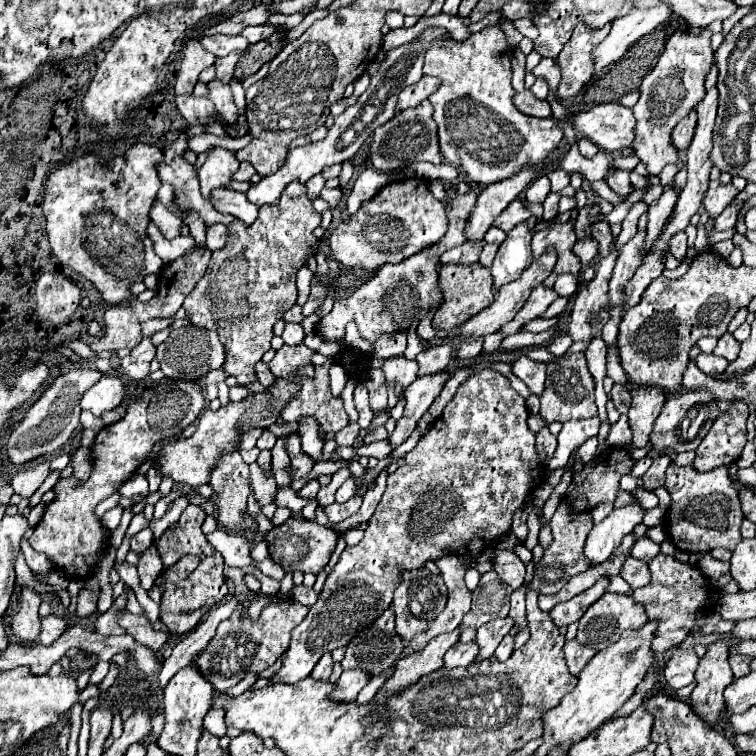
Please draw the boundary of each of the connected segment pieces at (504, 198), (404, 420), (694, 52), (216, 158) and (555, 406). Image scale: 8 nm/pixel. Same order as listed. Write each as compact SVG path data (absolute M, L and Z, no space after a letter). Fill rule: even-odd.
M524 168L516 176L484 188L476 200L474 210L468 216L466 240L484 240L488 228L494 224L500 212L512 200L516 200L520 192L524 192L524 188L532 182L532 178L534 178L534 170Z
M438 372L432 376L424 376L424 378L416 378L404 392L406 396L406 408L402 418L396 422L394 432L388 436L388 442L392 446L400 446L414 430L416 422L422 418L422 414L428 410L428 406L432 404L432 400L440 394L444 382L448 380L446 372Z
M704 30L702 36L694 36L688 32L676 32L668 42L666 50L660 56L658 64L644 76L640 84L640 100L632 108L636 118L636 140L632 142L634 154L646 164L650 174L660 174L664 166L678 164L678 152L672 144L672 128L688 116L692 108L696 108L706 96L706 74L714 64L714 52L710 48L710 30ZM674 98L678 98L678 112L672 112Z
M214 148L210 150L206 162L198 170L200 178L200 192L206 200L212 200L212 190L228 186L232 182L234 172L238 170L240 162L236 160L234 152L224 150L224 148Z
M584 352L560 356L552 362L548 362L548 376L546 376L546 390L540 396L540 416L546 424L550 422L568 422L568 420L582 420L582 418L594 418L596 404L594 404L594 380L586 366Z

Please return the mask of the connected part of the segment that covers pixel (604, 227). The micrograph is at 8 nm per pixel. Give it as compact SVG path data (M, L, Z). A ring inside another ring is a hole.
M596 222L592 224L592 236L600 242L600 256L608 254L608 248L612 246L612 234L610 234L610 224L608 222Z

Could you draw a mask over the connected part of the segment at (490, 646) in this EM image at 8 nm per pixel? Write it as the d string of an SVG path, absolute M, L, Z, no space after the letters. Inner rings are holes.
M510 618L492 620L476 630L476 644L480 646L480 656L476 656L476 662L482 662L484 658L490 658L494 654L494 648L502 642L502 638L512 630Z

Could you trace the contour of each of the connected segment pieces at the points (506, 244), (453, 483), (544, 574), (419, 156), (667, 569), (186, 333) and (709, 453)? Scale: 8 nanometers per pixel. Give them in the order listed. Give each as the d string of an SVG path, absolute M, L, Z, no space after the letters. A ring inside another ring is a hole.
M530 216L530 220L520 222L514 230L510 230L506 240L500 244L494 264L490 268L492 278L494 278L494 288L516 280L532 262L530 240L536 232L534 230L536 224L538 224L538 218Z
M484 368L474 372L458 386L442 416L434 420L416 448L404 456L404 466L388 476L386 492L376 506L376 512L368 520L362 542L352 548L344 548L340 562L328 574L316 604L308 610L308 618L304 618L300 626L292 630L290 650L284 656L280 672L272 676L274 682L294 684L306 678L324 652L346 646L358 630L366 628L372 624L372 620L376 620L376 616L380 616L380 612L388 610L394 588L400 584L400 570L422 568L428 560L440 560L444 554L478 558L502 534L510 532L512 514L530 502L532 492L546 480L544 464L536 452L534 434L526 420L526 400L514 392L504 374Z
M560 504L550 520L550 528L552 528L552 544L544 550L544 556L540 558L540 562L534 568L534 576L530 580L530 584L524 584L522 588L528 590L536 590L538 594L554 594L558 592L572 576L584 572L590 564L582 554L584 542L588 532L592 530L592 516L590 512L576 512L576 516L572 516L572 512L568 512L568 504Z
M426 100L418 108L408 108L388 120L384 126L374 130L372 144L370 144L370 162L376 170L380 172L392 172L402 166L408 166L412 162L432 162L432 164L442 164L442 154L438 148L438 136L436 136L436 124L432 120L432 106Z
M658 554L650 562L652 580L648 586L638 588L632 592L632 598L646 606L646 614L652 622L656 622L656 634L652 640L652 652L664 654L676 648L694 628L696 620L712 612L712 598L714 598L714 586L710 580L702 574L698 566L682 564L672 556Z
M188 324L188 326L182 326L182 328L170 330L170 336L158 346L156 358L160 360L160 368L166 374L166 378L196 382L202 376L206 376L208 372L222 368L224 346L220 344L216 332Z
M732 400L732 404L728 404L728 412L720 412L710 432L702 438L692 466L704 472L736 462L746 444L746 418L746 402Z

